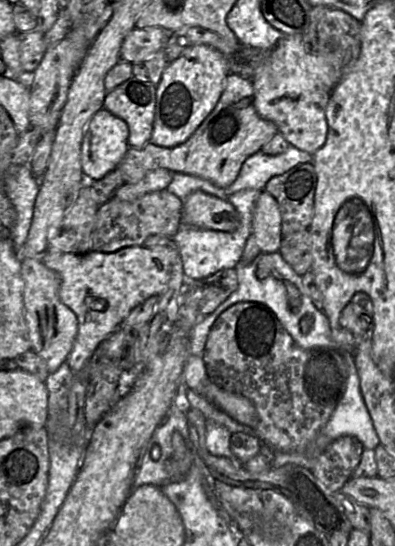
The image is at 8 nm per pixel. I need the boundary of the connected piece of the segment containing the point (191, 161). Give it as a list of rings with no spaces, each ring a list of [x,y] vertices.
[[[229,73],[217,105],[186,142],[172,148],[152,142],[141,147],[130,147],[118,170],[124,183],[137,182],[148,172],[164,168],[174,173],[197,176],[218,187],[227,188],[237,178],[245,160],[260,151],[277,133],[277,126],[262,118],[255,108],[251,79]]]

